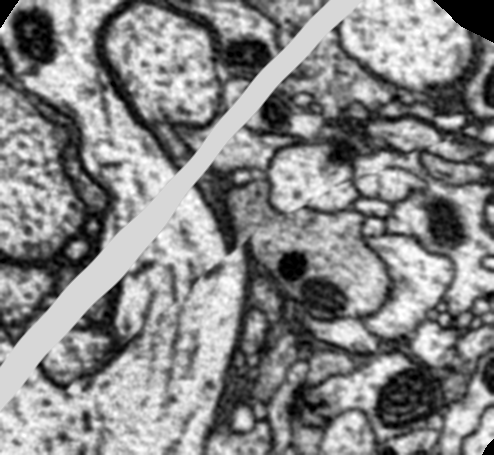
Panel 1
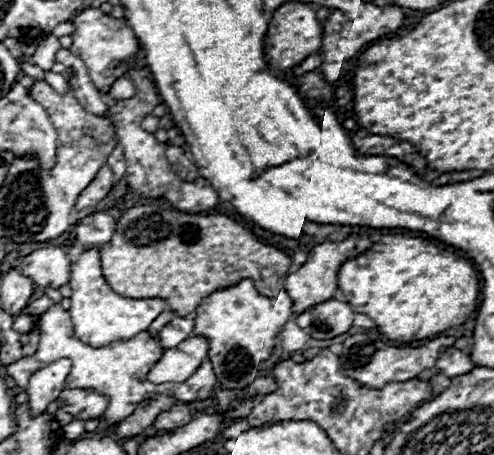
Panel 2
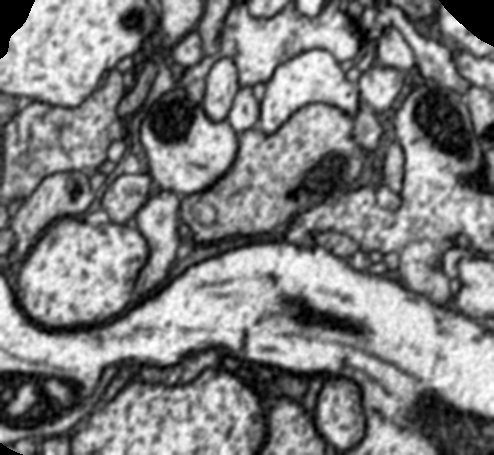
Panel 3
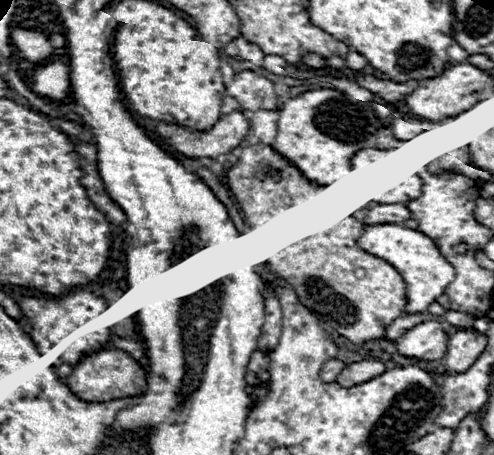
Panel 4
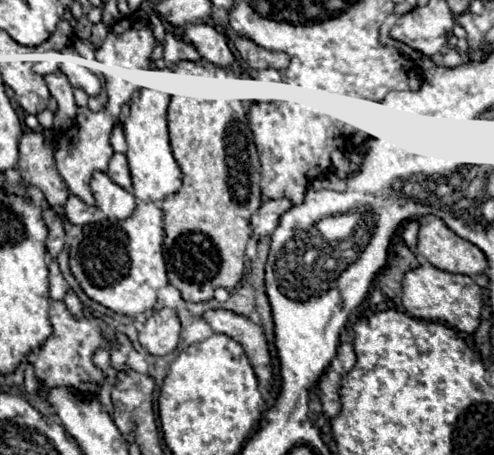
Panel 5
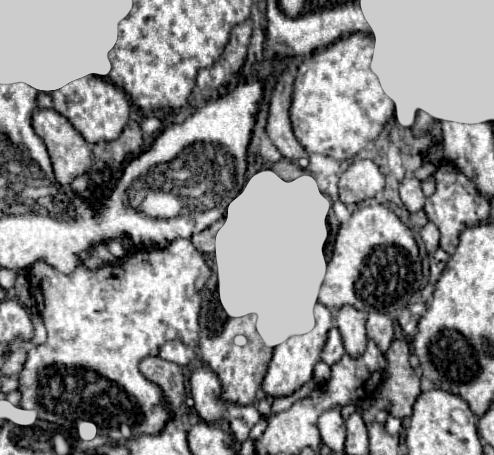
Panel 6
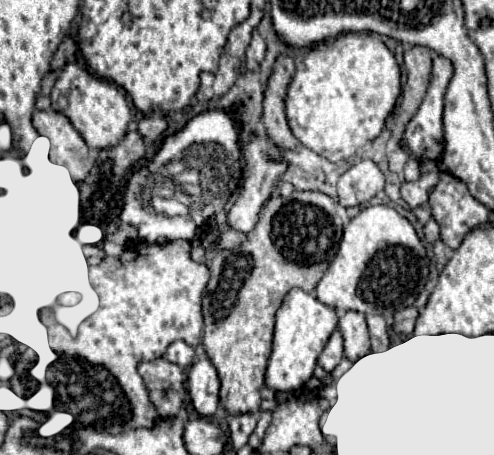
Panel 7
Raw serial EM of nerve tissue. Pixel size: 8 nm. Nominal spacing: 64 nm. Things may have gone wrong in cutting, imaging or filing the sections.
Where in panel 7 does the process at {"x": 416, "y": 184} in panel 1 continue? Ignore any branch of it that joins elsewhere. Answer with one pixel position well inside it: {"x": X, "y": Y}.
{"x": 357, "y": 338}

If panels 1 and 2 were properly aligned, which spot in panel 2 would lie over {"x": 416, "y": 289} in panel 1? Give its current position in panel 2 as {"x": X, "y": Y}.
{"x": 93, "y": 300}

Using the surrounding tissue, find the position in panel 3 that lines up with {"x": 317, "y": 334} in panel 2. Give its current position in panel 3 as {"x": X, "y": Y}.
{"x": 121, "y": 178}

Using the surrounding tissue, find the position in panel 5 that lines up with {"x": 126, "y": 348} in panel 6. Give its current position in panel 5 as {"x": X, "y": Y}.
{"x": 308, "y": 63}

